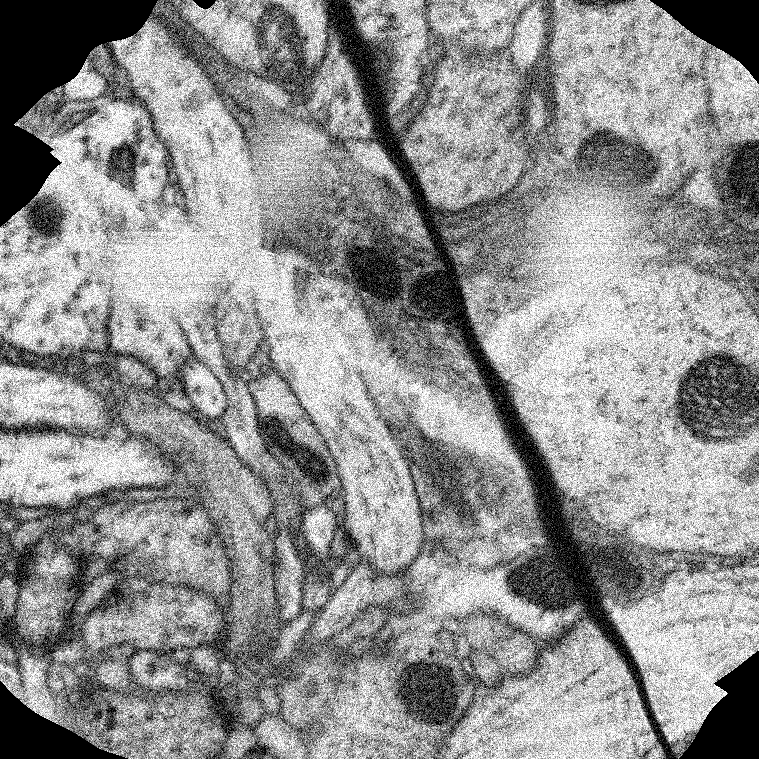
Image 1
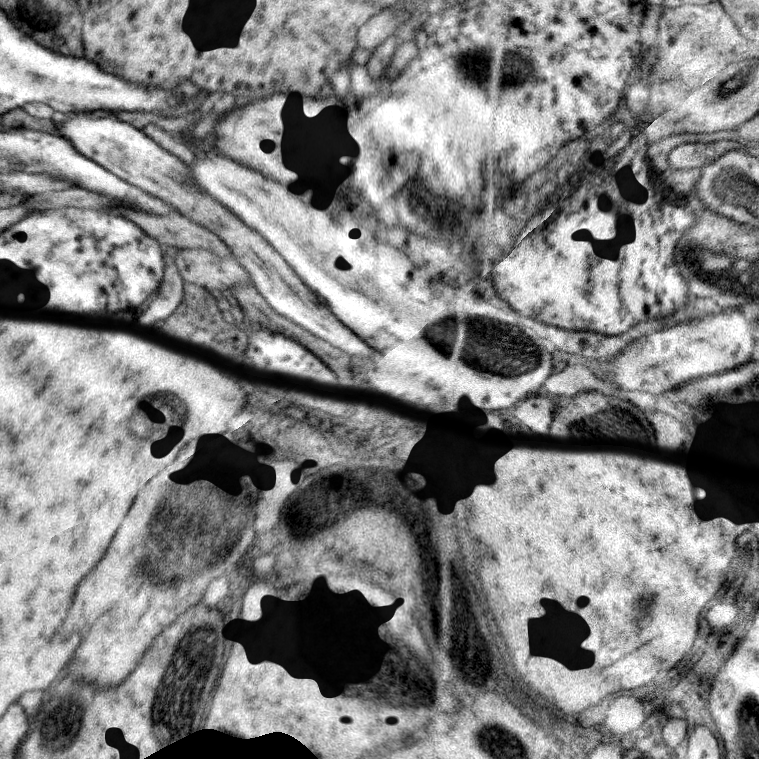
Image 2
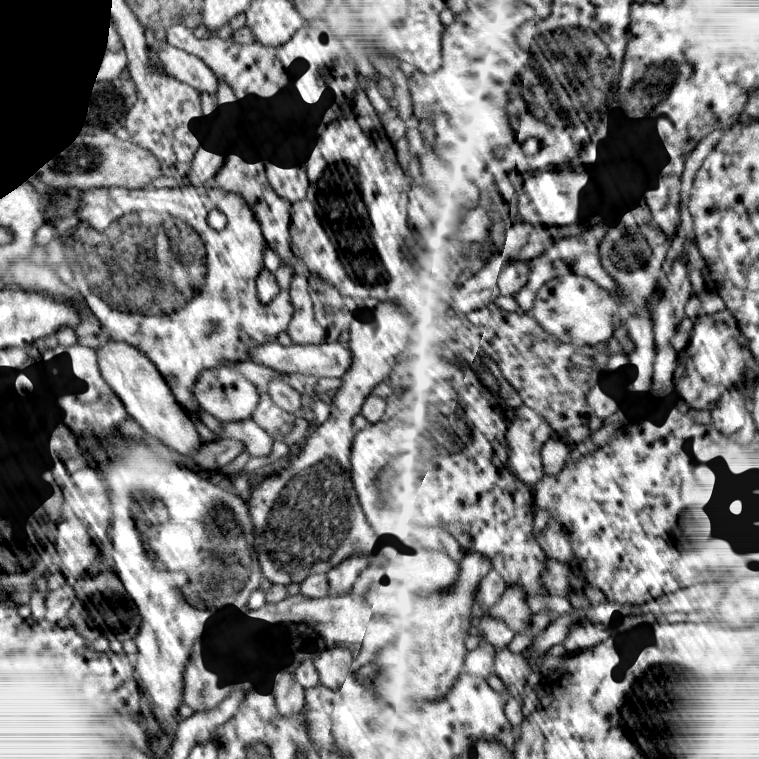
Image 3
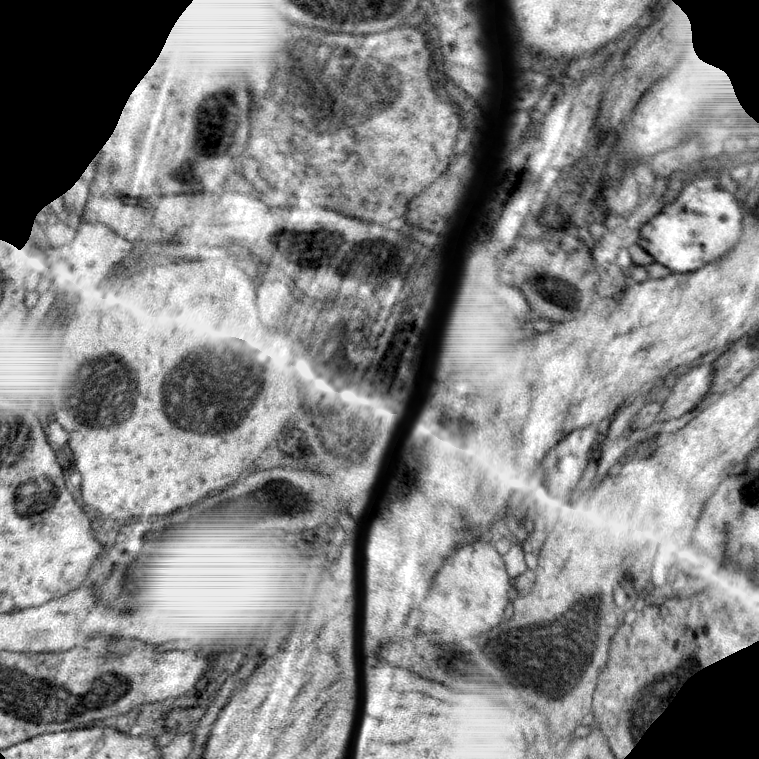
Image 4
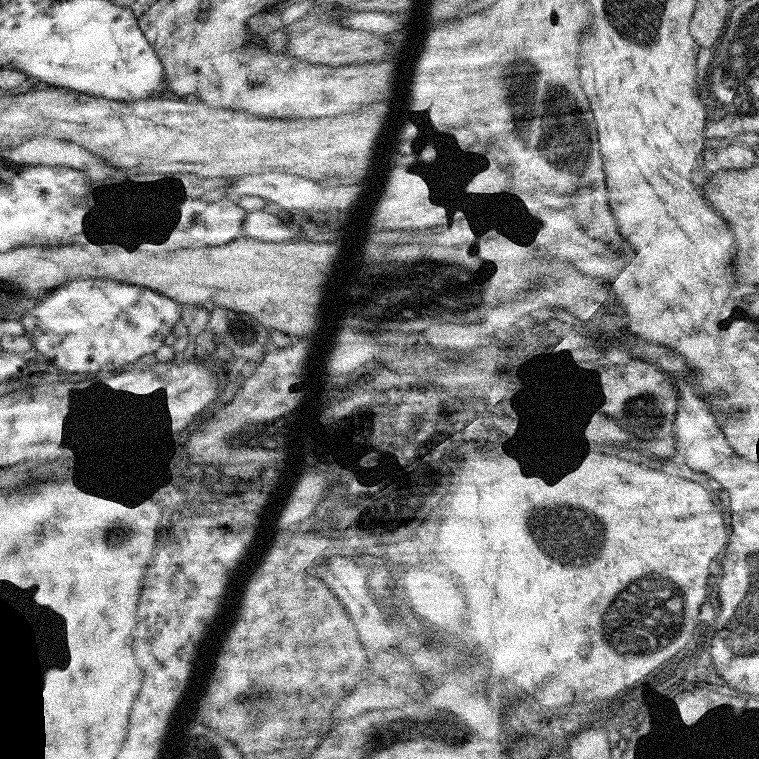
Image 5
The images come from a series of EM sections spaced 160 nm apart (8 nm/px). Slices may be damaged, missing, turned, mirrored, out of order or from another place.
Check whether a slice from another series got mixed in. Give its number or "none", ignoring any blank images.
3

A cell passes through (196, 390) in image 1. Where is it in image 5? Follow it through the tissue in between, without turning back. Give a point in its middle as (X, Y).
(264, 226)

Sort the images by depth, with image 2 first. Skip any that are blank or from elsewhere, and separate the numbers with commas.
2, 1, 5, 4

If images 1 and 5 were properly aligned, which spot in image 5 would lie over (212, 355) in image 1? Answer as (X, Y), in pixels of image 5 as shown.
(226, 250)

